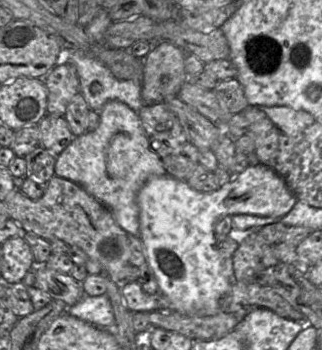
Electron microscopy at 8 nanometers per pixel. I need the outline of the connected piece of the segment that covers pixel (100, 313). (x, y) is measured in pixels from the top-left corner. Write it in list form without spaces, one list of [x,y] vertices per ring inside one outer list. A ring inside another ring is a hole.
[[[107,294],[87,296],[67,309],[69,315],[104,329],[115,326],[114,311]]]

